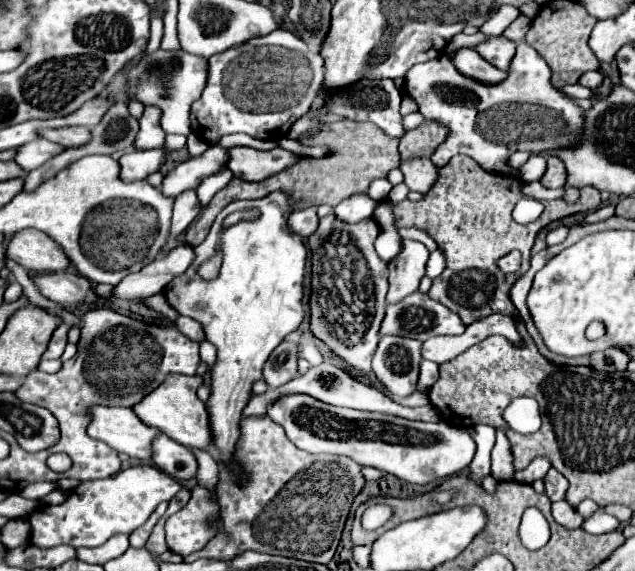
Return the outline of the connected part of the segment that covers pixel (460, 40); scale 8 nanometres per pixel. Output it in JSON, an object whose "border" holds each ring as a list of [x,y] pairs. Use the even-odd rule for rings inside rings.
{"border":[[[478,31],[476,35],[464,35],[464,33],[460,33],[460,35],[456,35],[452,41],[450,41],[450,45],[448,45],[448,51],[450,49],[460,49],[460,47],[476,47],[478,43],[482,43],[482,39],[484,39],[484,35]]]}

